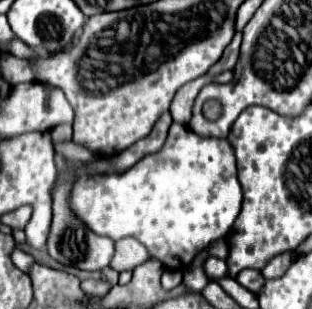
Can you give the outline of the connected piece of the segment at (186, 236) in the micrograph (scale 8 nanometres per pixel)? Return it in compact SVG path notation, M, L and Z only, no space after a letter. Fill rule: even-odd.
M172 123L170 133L166 137L166 145L150 155L142 157L134 167L124 173L114 175L84 175L72 189L70 207L72 211L96 233L110 237L112 241L124 237L136 237L146 249L150 251L152 259L158 259L168 269L182 269L186 271L192 259L208 247L212 241L224 237L234 219L240 213L242 205L242 189L236 177L236 157L234 149L228 139L214 139L214 137L200 137L190 131L186 125ZM192 141L198 141L198 155L194 151Z

